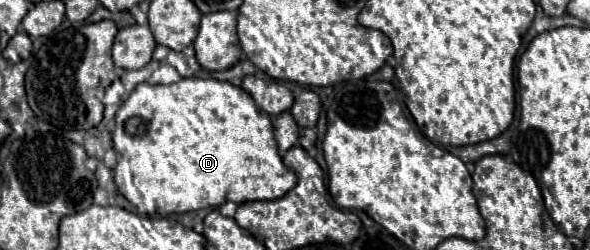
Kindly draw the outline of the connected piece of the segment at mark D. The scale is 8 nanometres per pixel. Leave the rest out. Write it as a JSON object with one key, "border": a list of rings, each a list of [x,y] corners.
{"border":[[[182,78],[178,84],[168,86],[154,86],[148,82],[138,84],[116,114],[112,140],[117,154],[114,170],[116,187],[140,210],[140,214],[182,214],[216,208],[228,200],[236,204],[250,200],[276,200],[298,182],[296,174],[282,164],[274,128],[266,112],[260,112],[242,88],[214,78]]]}

